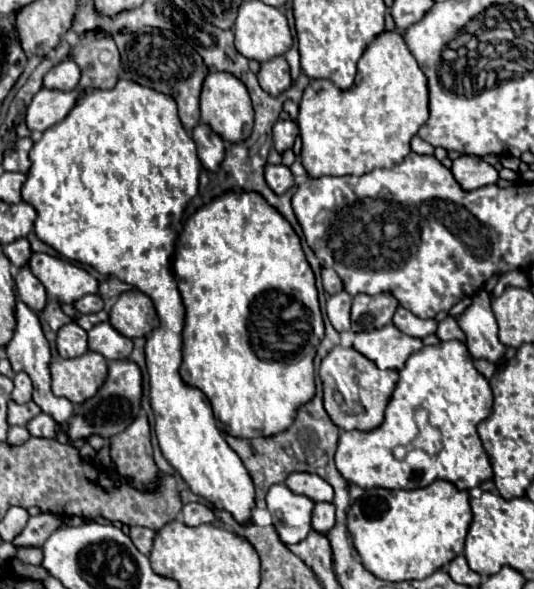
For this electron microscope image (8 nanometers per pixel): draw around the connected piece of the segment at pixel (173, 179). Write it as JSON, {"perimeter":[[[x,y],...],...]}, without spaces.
{"perimeter":[[[121,79],[109,91],[95,89],[93,93],[83,95],[61,123],[43,133],[41,141],[33,145],[29,157],[33,165],[27,173],[21,197],[37,211],[35,235],[71,261],[91,265],[103,275],[117,275],[117,279],[137,287],[155,303],[159,327],[147,337],[145,355],[151,381],[155,433],[163,457],[195,495],[213,503],[217,509],[231,513],[239,525],[249,525],[255,509],[253,481],[239,455],[219,433],[211,405],[207,403],[203,391],[185,385],[179,377],[185,307],[177,289],[173,253],[175,239],[181,231],[183,211],[197,195],[201,163],[189,131],[177,117],[177,103],[169,95]]]}

